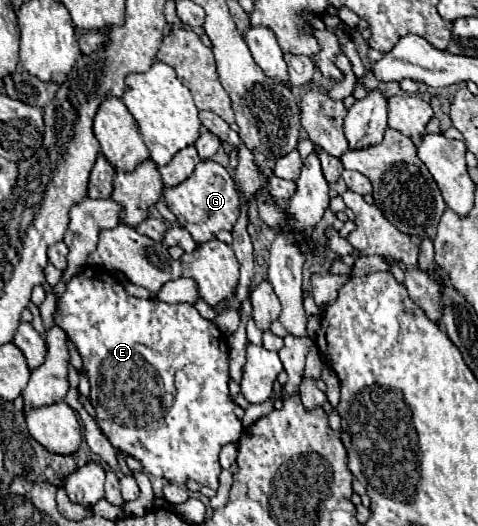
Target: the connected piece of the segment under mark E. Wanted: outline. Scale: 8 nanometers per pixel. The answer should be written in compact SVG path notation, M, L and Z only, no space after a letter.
M86 267L82 273L78 273L76 277L70 279L64 295L58 299L58 309L54 313L56 323L68 333L70 341L76 345L76 349L80 351L82 363L84 363L84 371L88 373L90 379L90 403L96 411L96 425L100 427L100 431L108 437L108 441L112 443L114 449L118 449L124 455L134 457L136 461L142 463L146 473L152 473L156 477L164 477L170 479L172 483L186 483L188 479L198 481L200 485L208 485L210 489L218 489L218 477L220 477L220 463L218 463L218 453L224 445L228 443L238 443L238 437L242 435L244 427L240 423L240 419L234 415L234 403L228 397L228 345L226 345L226 337L218 331L218 327L204 319L194 305L190 303L162 303L162 301L142 301L138 297L130 297L126 295L124 287L116 281L116 277L102 269L102 267Z

